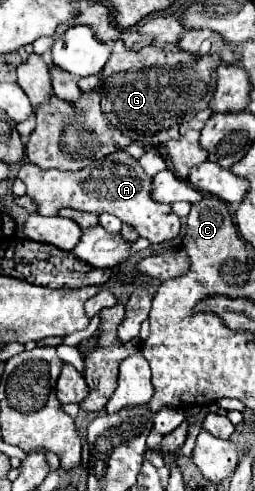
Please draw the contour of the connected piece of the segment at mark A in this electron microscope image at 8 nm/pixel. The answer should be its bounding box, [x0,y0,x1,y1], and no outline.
[17,150,181,244]

